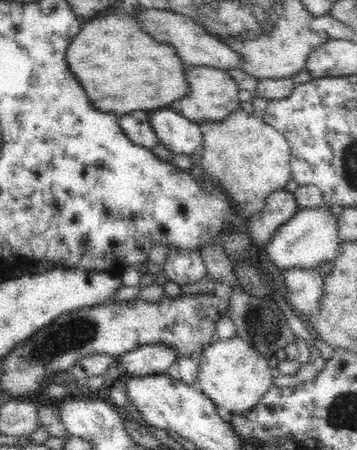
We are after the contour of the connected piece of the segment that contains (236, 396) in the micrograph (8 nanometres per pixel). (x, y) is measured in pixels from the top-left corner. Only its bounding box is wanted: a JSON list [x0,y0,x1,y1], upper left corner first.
[197,336,272,415]

